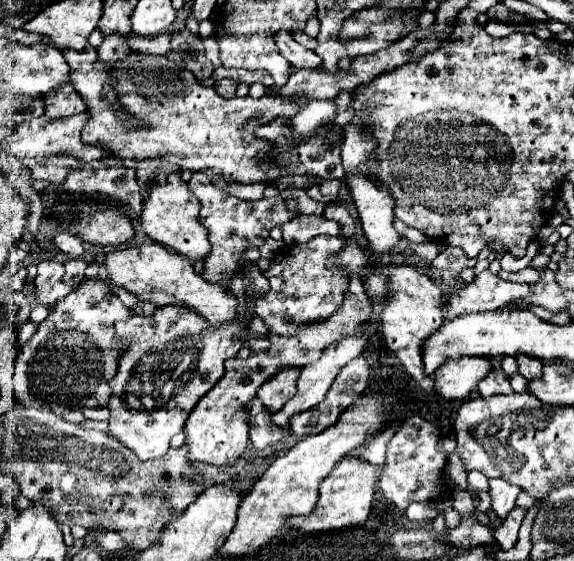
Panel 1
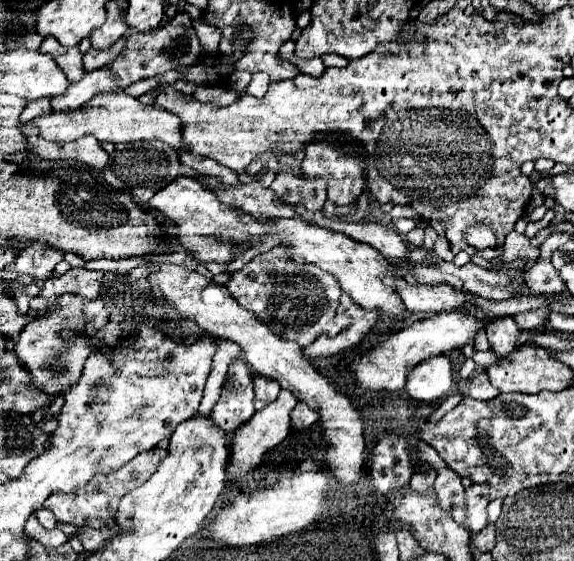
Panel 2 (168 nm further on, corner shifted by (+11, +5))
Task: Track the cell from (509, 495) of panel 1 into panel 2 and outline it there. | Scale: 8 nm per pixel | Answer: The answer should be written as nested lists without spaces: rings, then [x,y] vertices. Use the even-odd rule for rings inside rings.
[[[471,485],[465,489],[465,509],[467,517],[463,527],[469,533],[479,533],[487,525],[487,503],[489,503],[489,485]]]

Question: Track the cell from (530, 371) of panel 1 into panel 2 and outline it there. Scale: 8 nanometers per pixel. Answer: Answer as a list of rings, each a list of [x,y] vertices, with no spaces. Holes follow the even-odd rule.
[[[497,317],[487,325],[487,339],[491,343],[491,349],[499,355],[505,357],[507,353],[519,349],[517,337],[519,337],[519,327],[513,321],[513,317]]]

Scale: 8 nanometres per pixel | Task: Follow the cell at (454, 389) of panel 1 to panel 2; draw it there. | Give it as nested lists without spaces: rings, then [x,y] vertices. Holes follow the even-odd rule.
[[[437,355],[421,361],[405,383],[405,391],[417,401],[435,401],[449,395],[453,387],[453,365],[447,355]]]

